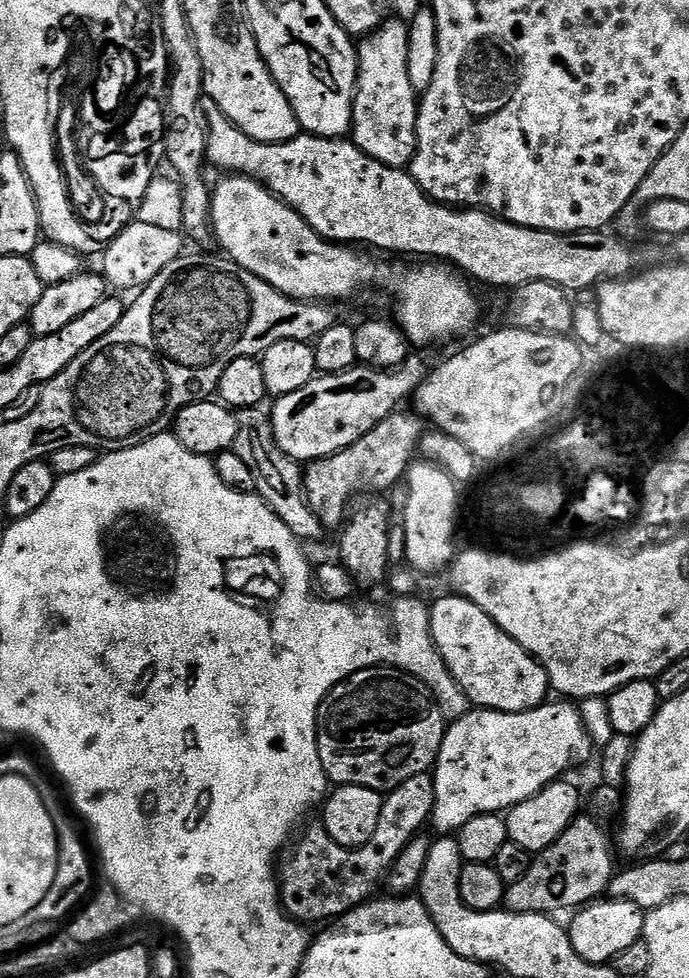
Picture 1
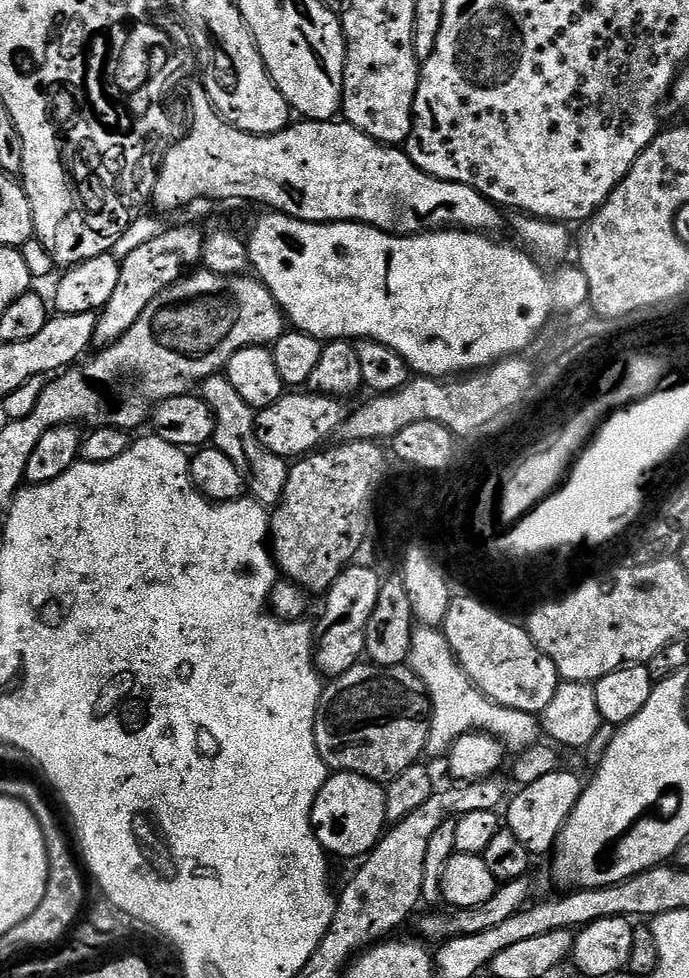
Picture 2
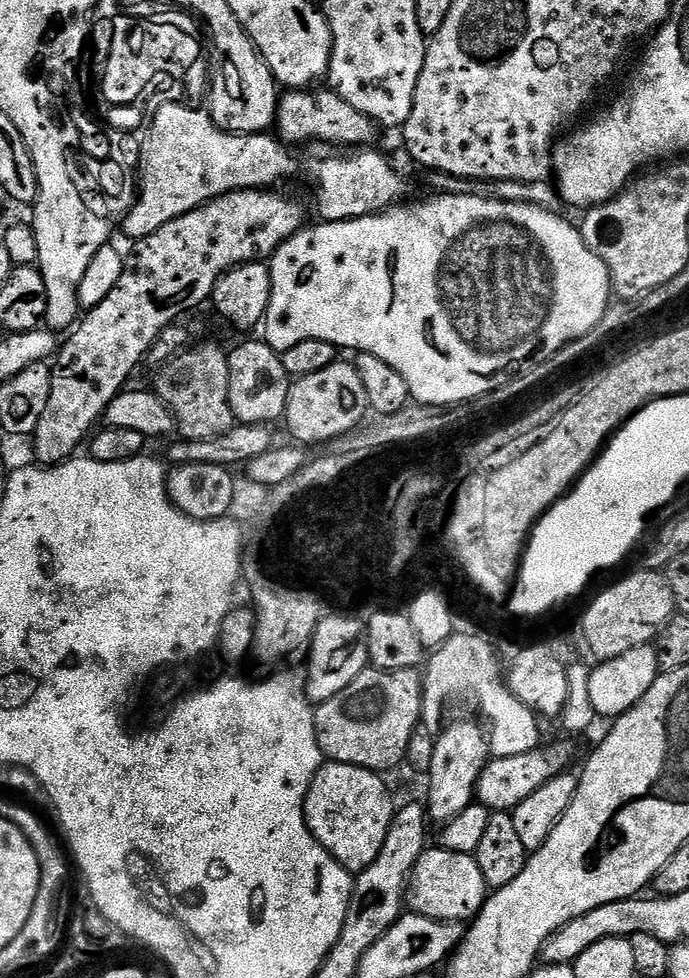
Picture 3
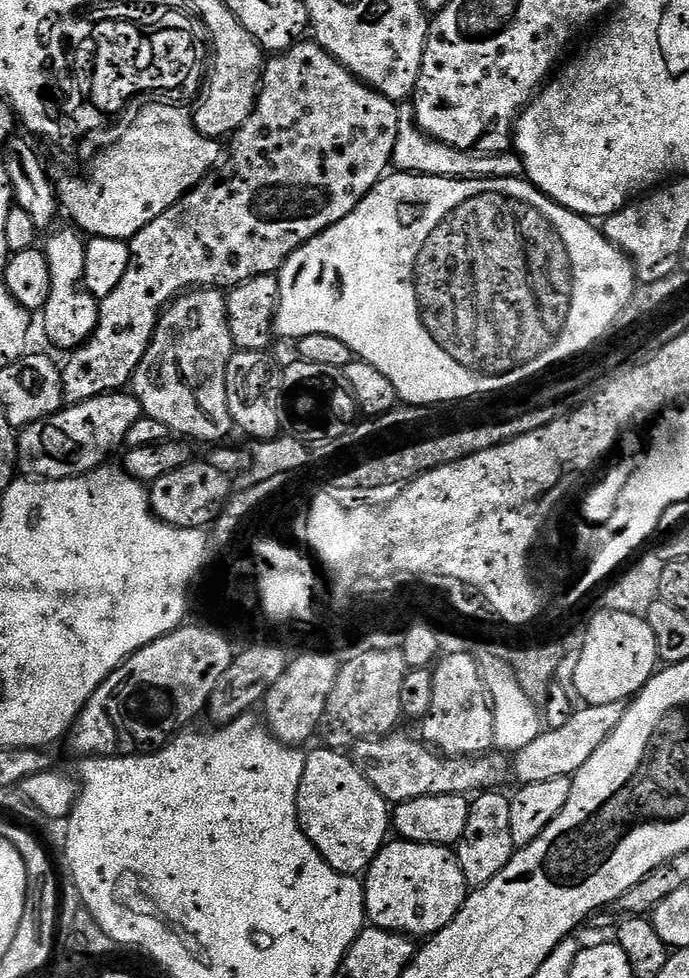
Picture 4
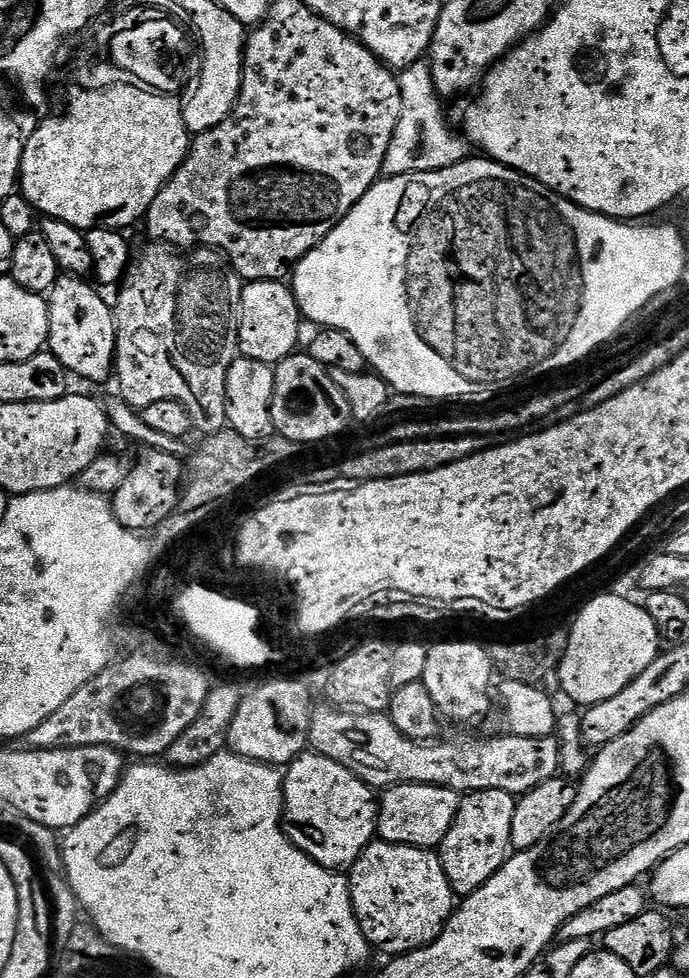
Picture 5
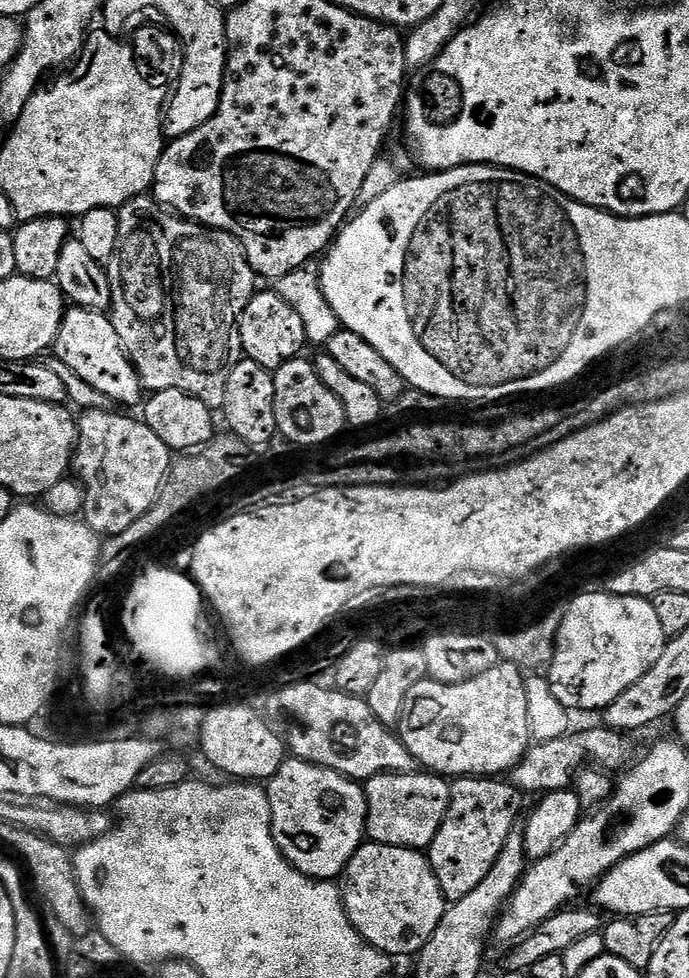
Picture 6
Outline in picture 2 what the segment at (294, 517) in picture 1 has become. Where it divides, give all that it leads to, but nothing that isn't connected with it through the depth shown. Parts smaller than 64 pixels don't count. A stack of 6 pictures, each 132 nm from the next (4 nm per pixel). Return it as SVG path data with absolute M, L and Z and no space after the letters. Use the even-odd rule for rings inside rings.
M217 374L204 380L202 398L210 406L216 423L211 443L218 450L222 450L222 454L226 454L226 458L230 458L230 462L234 462L234 466L238 466L244 479L244 487L250 493L251 499L255 500L257 504L265 506L279 504L282 490L286 486L290 464L285 457L266 450L258 442L256 412L250 406L246 406L246 402L242 402L238 390L234 390L234 386L230 386L228 377L224 374Z

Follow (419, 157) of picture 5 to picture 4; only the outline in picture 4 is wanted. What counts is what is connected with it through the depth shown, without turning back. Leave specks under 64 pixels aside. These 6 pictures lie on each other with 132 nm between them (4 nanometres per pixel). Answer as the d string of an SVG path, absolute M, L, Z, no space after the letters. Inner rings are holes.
M411 107L400 108L398 122L398 142L394 142L391 167L397 172L412 172L416 176L437 176L455 180L489 180L490 178L514 178L524 176L524 163L511 151L501 152L498 156L486 156L463 152L431 140L421 128L416 126Z

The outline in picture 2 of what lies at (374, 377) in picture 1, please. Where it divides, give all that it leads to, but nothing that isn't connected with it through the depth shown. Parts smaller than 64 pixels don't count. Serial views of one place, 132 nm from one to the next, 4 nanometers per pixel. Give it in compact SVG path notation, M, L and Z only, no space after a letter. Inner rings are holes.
M296 390L280 397L274 406L256 412L256 437L266 450L285 458L309 455L321 447L327 436L333 437L346 417L346 409L337 397L321 396L308 390Z

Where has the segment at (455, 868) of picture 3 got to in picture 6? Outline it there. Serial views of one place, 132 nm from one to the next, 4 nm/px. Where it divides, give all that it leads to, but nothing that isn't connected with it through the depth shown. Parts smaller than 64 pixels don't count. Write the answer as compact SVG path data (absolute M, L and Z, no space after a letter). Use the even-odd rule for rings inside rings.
M365 842L360 845L344 868L342 895L346 914L360 937L367 944L373 944L378 951L393 958L415 957L420 953L426 942L430 942L434 930L438 930L438 922L442 922L446 907L444 895L438 886L438 878L430 866L427 855L415 848L399 848L389 844Z

